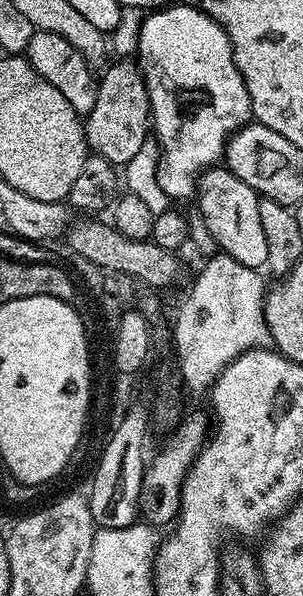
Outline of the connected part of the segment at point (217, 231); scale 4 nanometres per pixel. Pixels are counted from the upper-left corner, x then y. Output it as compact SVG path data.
M213 166L200 175L199 200L204 228L220 247L217 249L223 255L234 258L234 262L242 262L242 266L263 269L266 265L266 238L262 235L262 221L258 215L261 197L256 195L255 190L246 186L246 182L242 182L242 178L235 176L227 166Z

